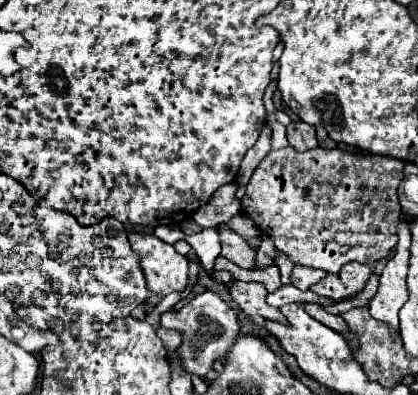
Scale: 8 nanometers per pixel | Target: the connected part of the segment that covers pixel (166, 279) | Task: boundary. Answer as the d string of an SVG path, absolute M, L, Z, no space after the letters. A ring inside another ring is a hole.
M131 232L129 242L133 252L141 258L141 268L151 292L165 296L175 290L185 290L189 280L187 256L181 256L171 244L153 234Z

